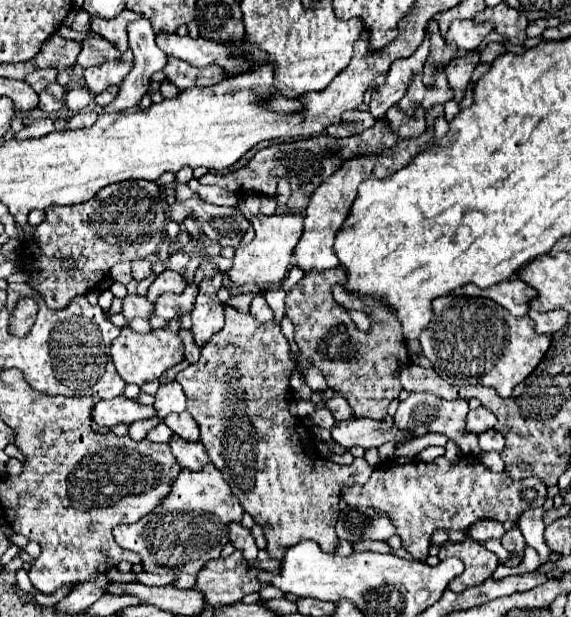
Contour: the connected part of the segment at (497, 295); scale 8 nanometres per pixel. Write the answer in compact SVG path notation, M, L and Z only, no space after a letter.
M509 278L505 282L497 282L491 288L477 288L473 284L461 286L455 290L459 296L485 296L497 304L501 304L505 310L509 310L513 316L525 316L529 312L529 300L535 296L535 290L527 286L519 278Z

